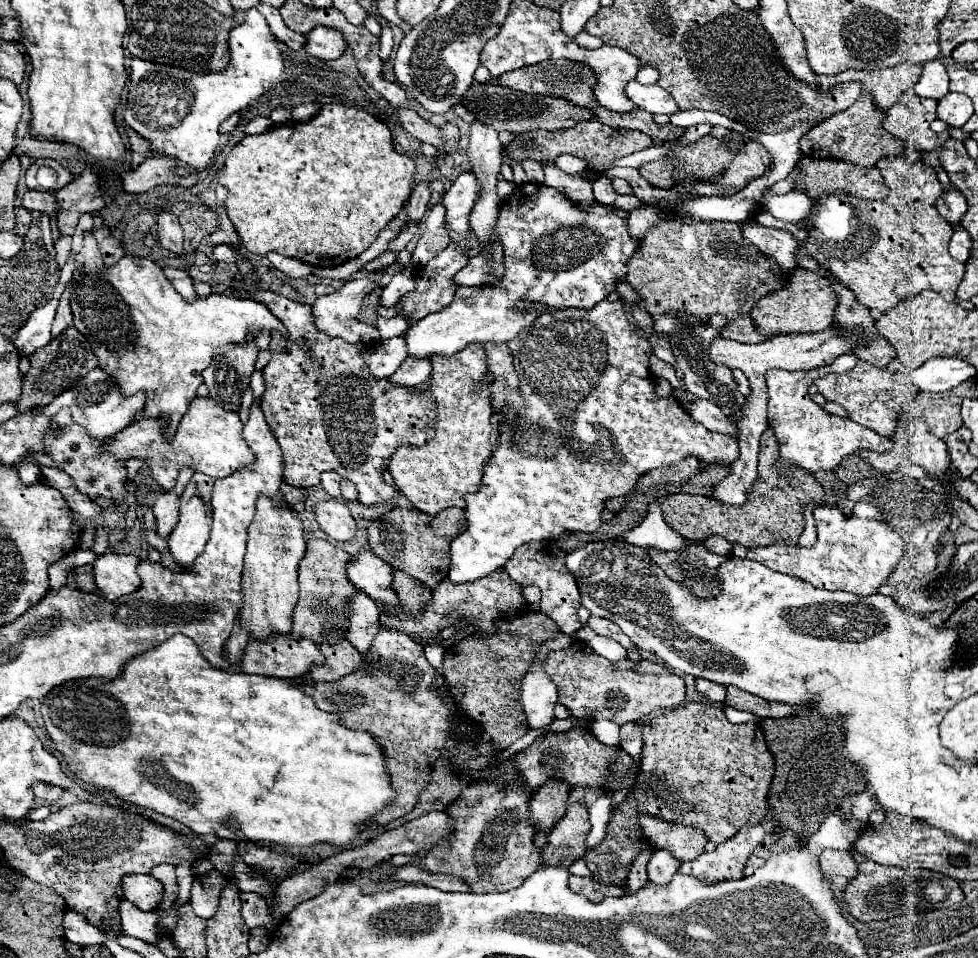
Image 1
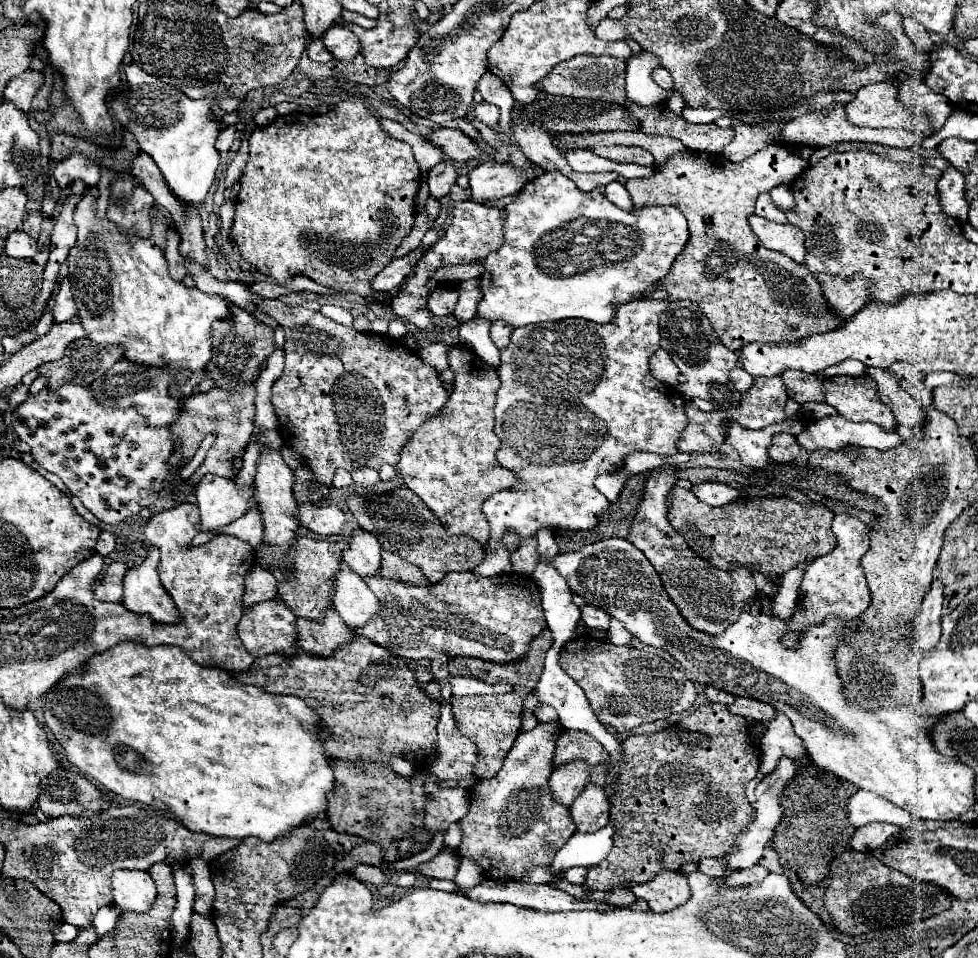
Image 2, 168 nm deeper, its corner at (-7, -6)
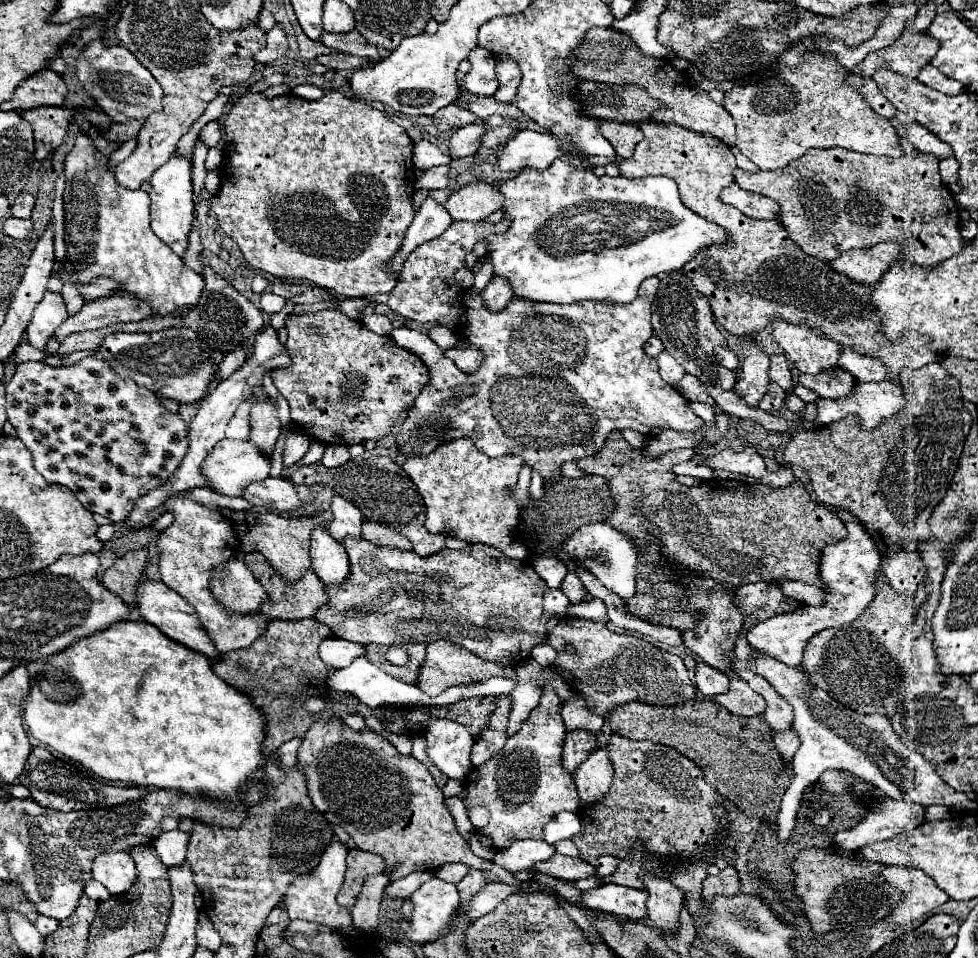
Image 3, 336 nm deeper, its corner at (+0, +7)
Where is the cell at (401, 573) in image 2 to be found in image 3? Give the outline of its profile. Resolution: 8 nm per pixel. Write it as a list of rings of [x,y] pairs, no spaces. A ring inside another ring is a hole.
[[[363,521],[363,529],[361,529],[361,535],[369,541],[375,541],[377,545],[393,545],[393,547],[399,547],[399,549],[405,549],[405,551],[411,551],[411,541],[389,529],[387,525],[381,525],[381,523],[375,523],[375,521]]]

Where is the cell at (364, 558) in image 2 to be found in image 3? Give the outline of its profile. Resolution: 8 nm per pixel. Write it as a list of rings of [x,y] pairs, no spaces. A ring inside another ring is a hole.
[[[335,495],[331,499],[331,513],[333,519],[327,525],[327,531],[337,539],[343,541],[347,535],[349,537],[359,537],[361,535],[361,523],[363,523],[363,515],[361,511],[351,505],[347,499]]]

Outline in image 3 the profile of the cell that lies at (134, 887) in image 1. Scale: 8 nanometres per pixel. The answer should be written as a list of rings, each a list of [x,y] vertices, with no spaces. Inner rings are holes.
[[[111,851],[101,853],[93,861],[93,879],[103,883],[111,895],[125,893],[133,885],[133,879],[137,879],[137,869],[133,865],[133,859],[125,851]]]

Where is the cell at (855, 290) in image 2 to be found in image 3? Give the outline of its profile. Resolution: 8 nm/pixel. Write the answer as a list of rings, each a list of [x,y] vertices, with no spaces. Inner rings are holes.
[[[877,243],[869,249],[851,249],[831,261],[833,269],[839,273],[845,273],[851,277],[851,281],[865,283],[865,285],[875,285],[883,273],[897,261],[901,253],[899,243]]]

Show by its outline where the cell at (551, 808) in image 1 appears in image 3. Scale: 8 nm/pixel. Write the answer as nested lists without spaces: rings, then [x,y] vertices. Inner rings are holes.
[[[587,729],[569,731],[563,745],[563,765],[573,773],[597,749],[597,735]]]

